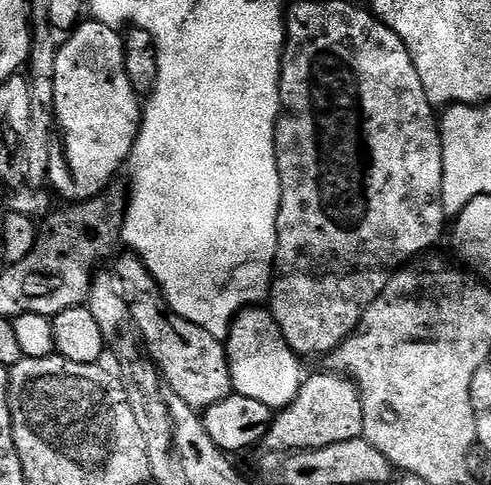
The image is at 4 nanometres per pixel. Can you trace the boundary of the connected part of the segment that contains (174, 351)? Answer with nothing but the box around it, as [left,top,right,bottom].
[115,253,234,413]

